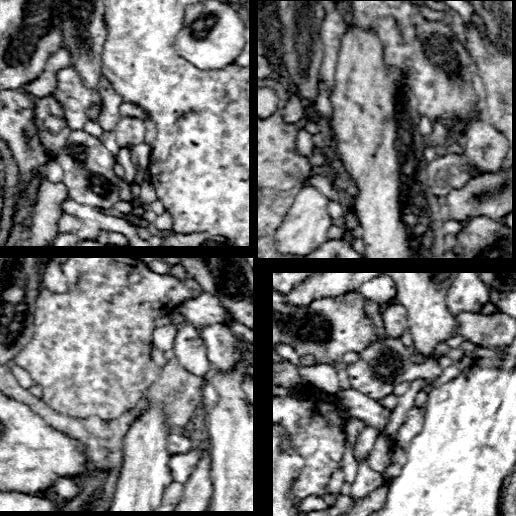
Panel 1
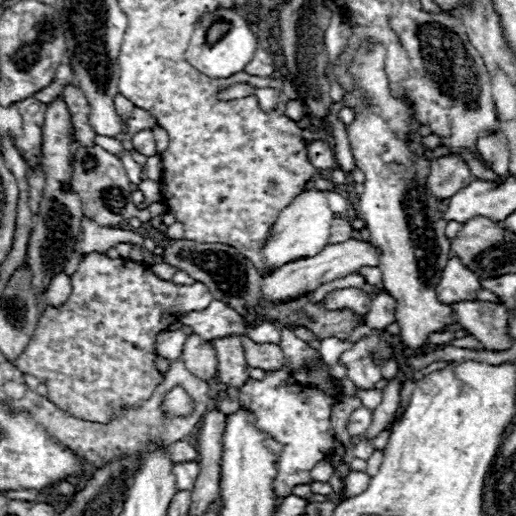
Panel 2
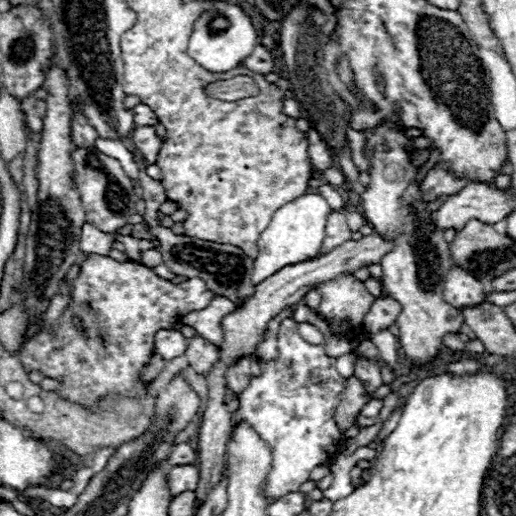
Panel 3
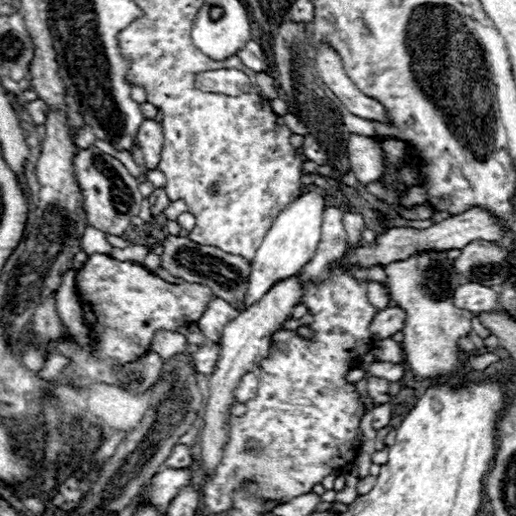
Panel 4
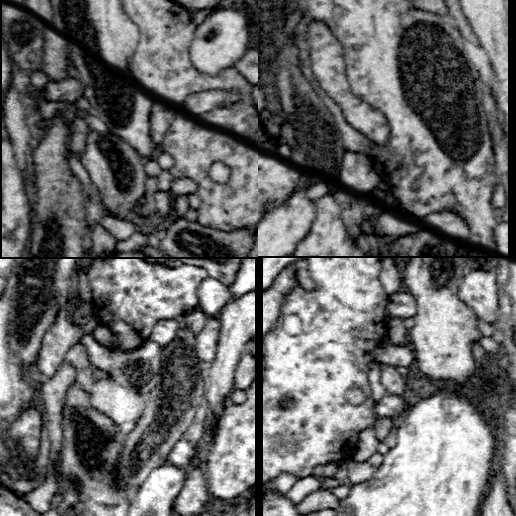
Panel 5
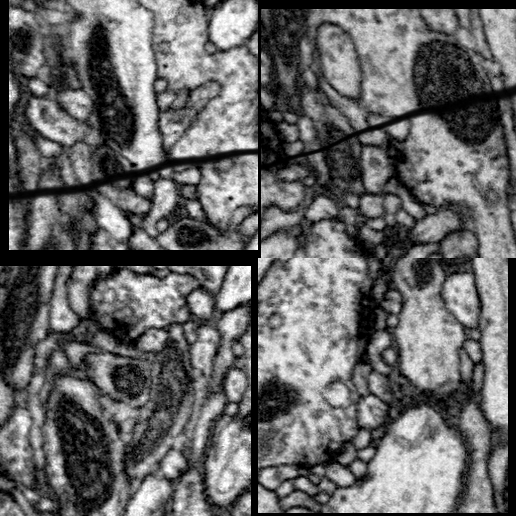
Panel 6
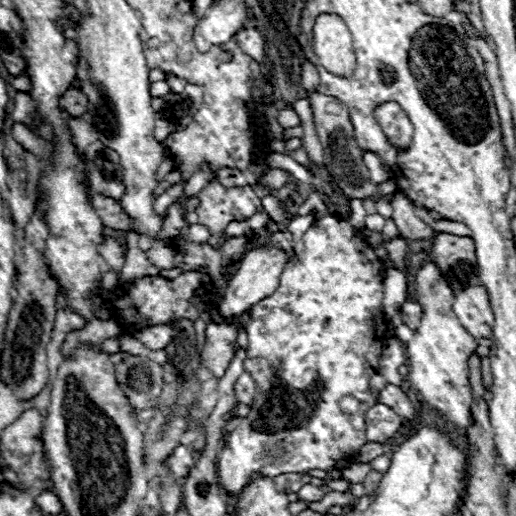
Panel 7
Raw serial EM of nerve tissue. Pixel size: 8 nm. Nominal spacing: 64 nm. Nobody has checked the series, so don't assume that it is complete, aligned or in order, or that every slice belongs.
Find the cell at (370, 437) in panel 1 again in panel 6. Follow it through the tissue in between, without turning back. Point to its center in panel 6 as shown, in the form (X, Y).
(372, 413)

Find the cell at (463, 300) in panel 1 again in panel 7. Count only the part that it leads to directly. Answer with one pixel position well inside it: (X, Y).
(472, 305)

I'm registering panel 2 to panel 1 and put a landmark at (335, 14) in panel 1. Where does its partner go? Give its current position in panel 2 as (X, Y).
(339, 14)

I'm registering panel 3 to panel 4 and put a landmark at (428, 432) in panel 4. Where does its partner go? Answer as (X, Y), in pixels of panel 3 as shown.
(424, 435)

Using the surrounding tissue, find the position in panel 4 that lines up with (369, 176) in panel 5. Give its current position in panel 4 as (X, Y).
(385, 167)

